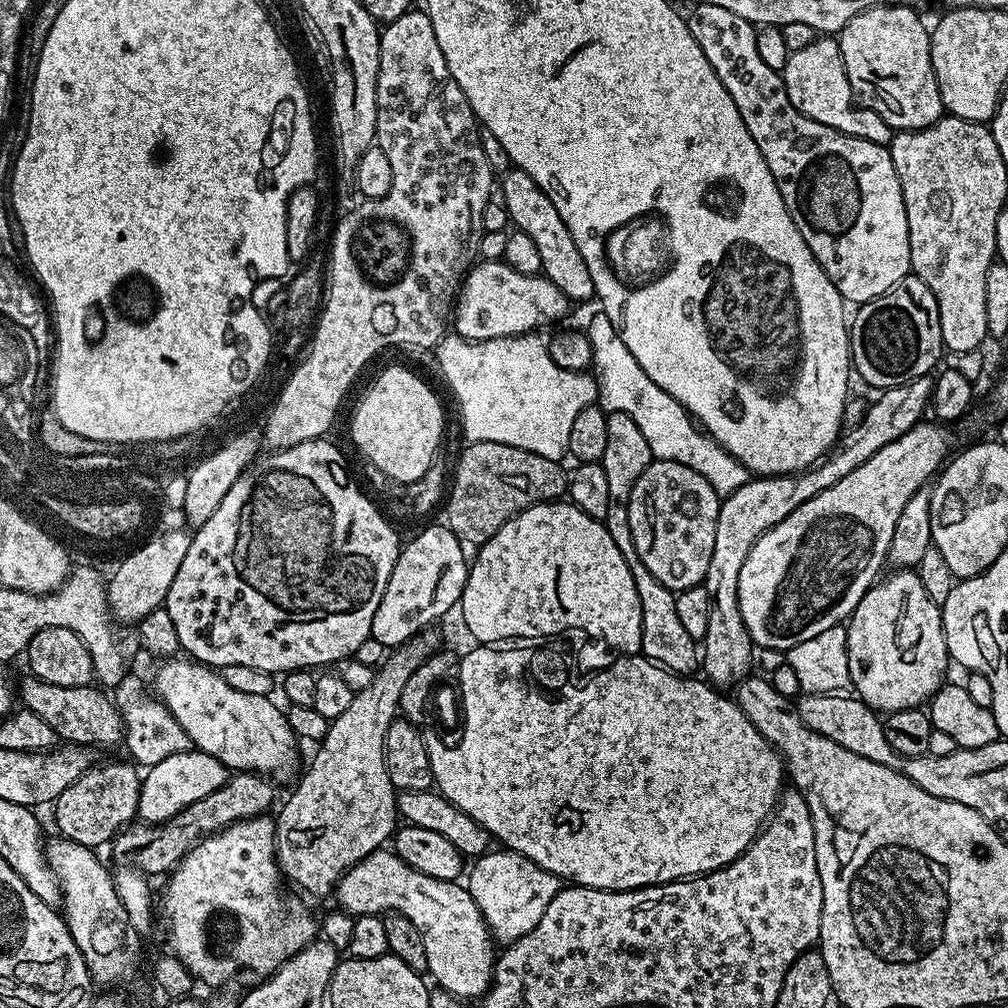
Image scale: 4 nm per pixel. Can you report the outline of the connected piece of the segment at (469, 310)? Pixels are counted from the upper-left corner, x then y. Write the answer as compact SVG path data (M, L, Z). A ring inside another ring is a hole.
M500 260L476 262L468 269L454 301L454 332L464 340L523 336L535 333L539 324L562 319L568 308L570 302L562 290L543 274L518 274L518 270Z

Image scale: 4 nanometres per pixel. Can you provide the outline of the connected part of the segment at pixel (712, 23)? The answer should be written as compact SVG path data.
M697 3L693 8L686 19L690 34L694 34L694 42L702 46L706 62L710 62L722 86L726 86L730 98L734 98L734 106L738 106L738 114L742 114L742 122L746 122L746 130L750 130L750 138L754 138L766 166L770 166L770 174L774 174L776 189L782 194L782 202L790 218L794 218L794 226L798 226L802 238L806 238L806 246L810 246L814 258L822 270L826 270L830 282L834 282L840 295L852 306L886 294L886 290L909 275L912 267L906 206L891 151L883 144L847 136L830 126L822 126L822 122L806 118L790 102L783 75L777 69L775 72L760 57L762 44L752 23L746 18L738 18L738 14L722 6Z

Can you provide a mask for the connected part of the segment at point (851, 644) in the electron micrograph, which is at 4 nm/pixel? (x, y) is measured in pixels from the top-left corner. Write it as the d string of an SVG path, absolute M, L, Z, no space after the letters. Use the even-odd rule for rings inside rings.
M896 570L889 580L881 579L869 588L847 621L849 674L855 695L877 713L887 714L927 705L945 683L950 657L944 637L941 605L926 594L915 571Z

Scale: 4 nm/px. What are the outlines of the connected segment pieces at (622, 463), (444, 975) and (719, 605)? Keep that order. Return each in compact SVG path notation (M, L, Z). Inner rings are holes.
M621 412L608 413L606 422L606 454L602 461L606 470L606 483L610 485L610 510L603 520L604 525L610 530L610 538L614 538L614 546L622 550L622 558L626 558L626 566L630 566L630 574L634 578L634 586L638 590L638 602L642 606L642 642L640 652L654 664L667 668L677 674L692 674L698 668L698 641L690 638L678 619L678 606L676 593L672 592L638 558L638 550L634 550L634 538L630 534L628 521L628 499L630 490L634 490L634 482L642 478L646 466L652 464L654 457L642 430L630 418L630 414Z
M377 850L360 863L352 865L351 869L340 877L340 882L334 889L334 900L337 900L340 903L337 905L343 911L349 912L353 918L377 914L395 914L410 918L410 922L414 922L414 926L418 926L422 934L422 942L426 946L427 975L436 979L434 984L437 989L444 989L457 999L467 1002L483 997L488 991L488 986L492 983L494 944L490 939L488 923L482 918L474 898L463 883L430 878L404 864L402 858L391 851Z
M926 375L902 386L883 389L877 395L880 397L877 398L876 404L869 406L868 413L849 432L847 429L835 447L812 467L804 469L803 472L793 472L787 476L749 478L738 490L734 490L734 494L721 499L718 510L718 526L714 530L714 554L710 554L710 570L702 585L710 594L710 622L706 626L706 634L702 641L702 672L704 668L705 674L703 673L703 675L713 685L729 684L729 686L735 686L754 668L754 645L742 622L742 614L738 606L738 574L742 574L742 562L746 562L754 542L758 542L758 538L762 534L766 534L766 530L778 526L778 522L782 522L782 518L786 518L795 508L802 506L802 502L822 494L822 490L830 490L830 486L834 486L834 482L842 482L842 478L846 478L846 474L850 474L850 470L858 470L858 466L862 466L862 462L874 458L874 454L878 454L878 450L882 450L882 446L890 446L890 442L894 442L896 438L902 438L915 424L921 423L930 408L932 381L933 377Z

